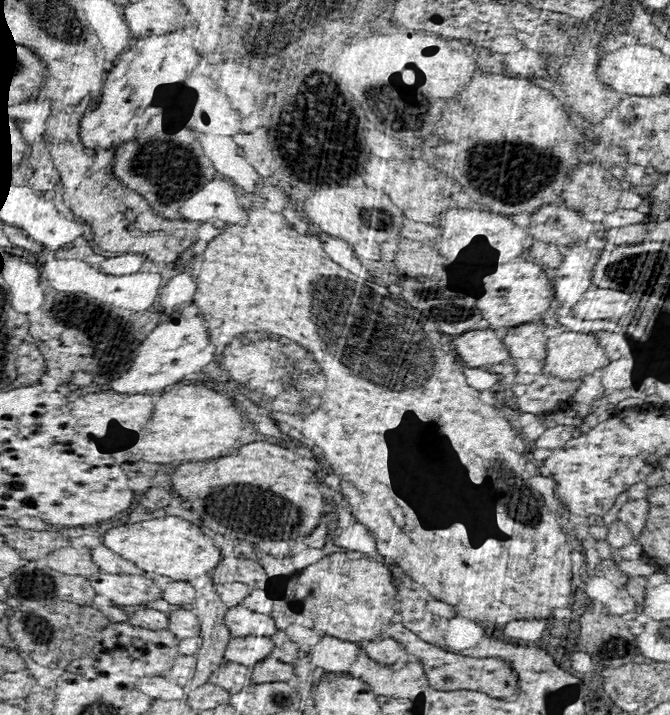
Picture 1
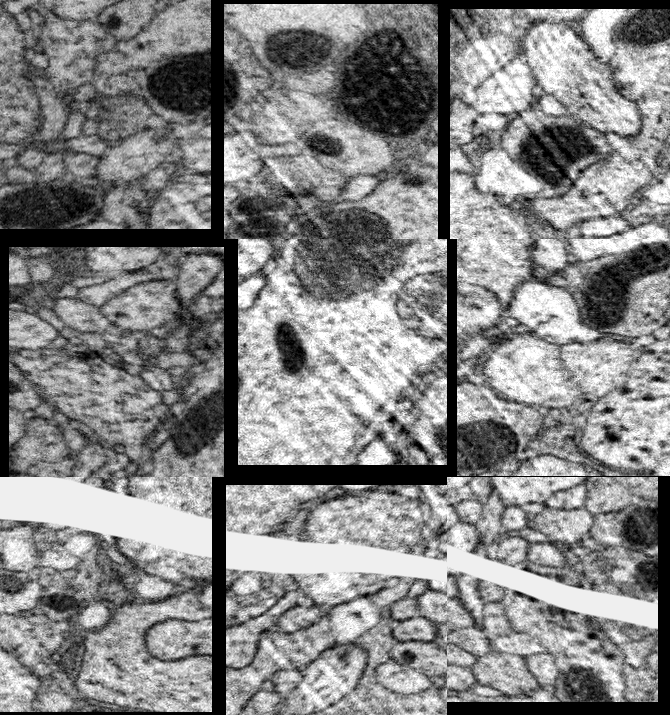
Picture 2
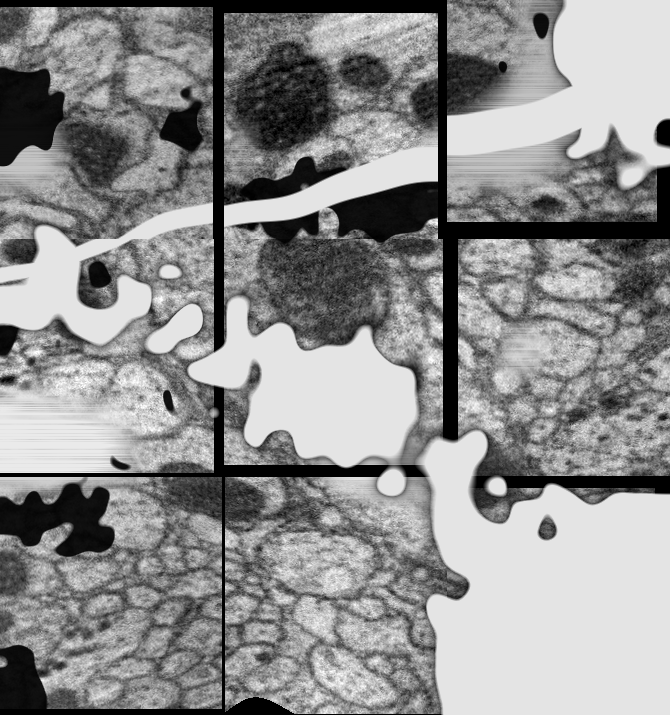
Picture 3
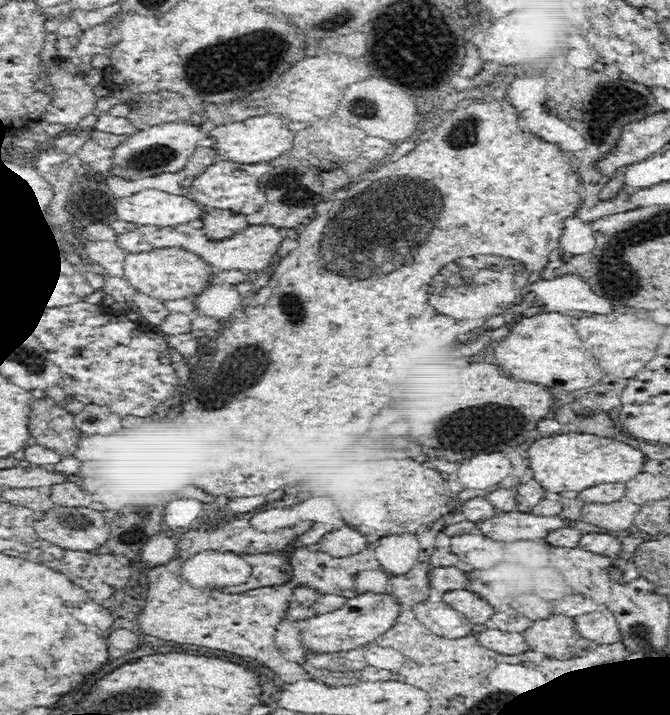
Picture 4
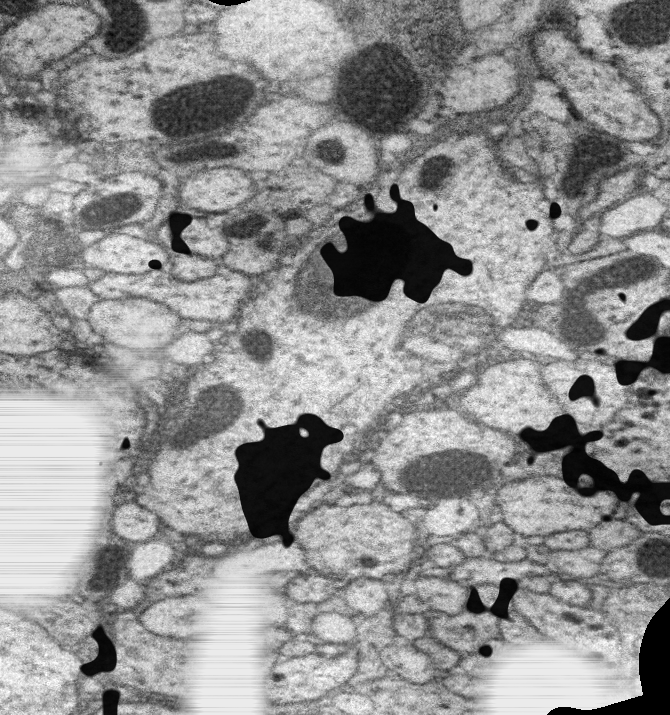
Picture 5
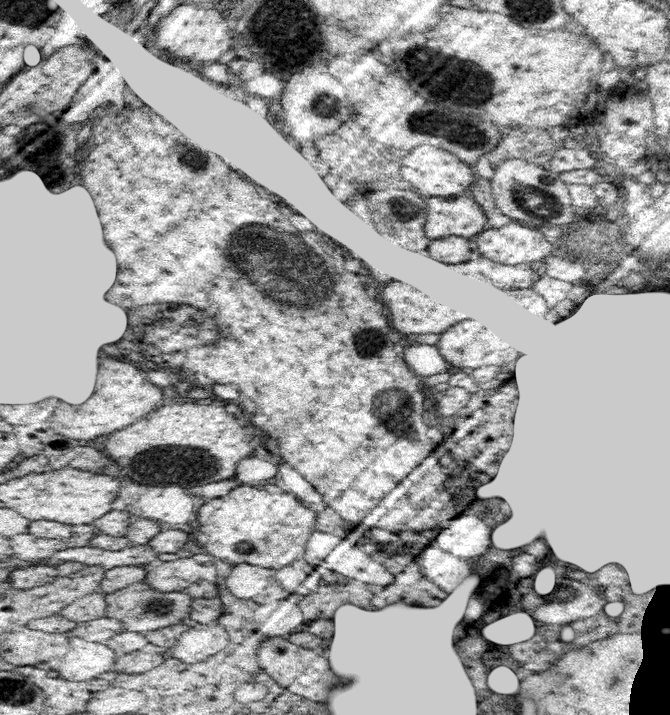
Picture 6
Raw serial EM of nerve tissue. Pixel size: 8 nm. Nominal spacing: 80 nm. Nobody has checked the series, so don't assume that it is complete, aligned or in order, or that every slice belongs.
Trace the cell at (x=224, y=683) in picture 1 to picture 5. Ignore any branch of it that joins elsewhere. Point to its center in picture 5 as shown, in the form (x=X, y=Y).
(x=466, y=632)

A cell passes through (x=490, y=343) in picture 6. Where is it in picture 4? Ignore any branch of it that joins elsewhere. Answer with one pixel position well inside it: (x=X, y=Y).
(x=170, y=275)

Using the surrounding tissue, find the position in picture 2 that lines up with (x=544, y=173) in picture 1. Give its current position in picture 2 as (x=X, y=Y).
(x=167, y=90)

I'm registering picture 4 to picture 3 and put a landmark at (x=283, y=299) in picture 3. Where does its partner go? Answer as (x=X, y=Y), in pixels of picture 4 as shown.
(x=414, y=246)

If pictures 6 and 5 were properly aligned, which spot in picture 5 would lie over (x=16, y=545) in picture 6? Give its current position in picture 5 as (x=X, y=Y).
(x=594, y=560)

